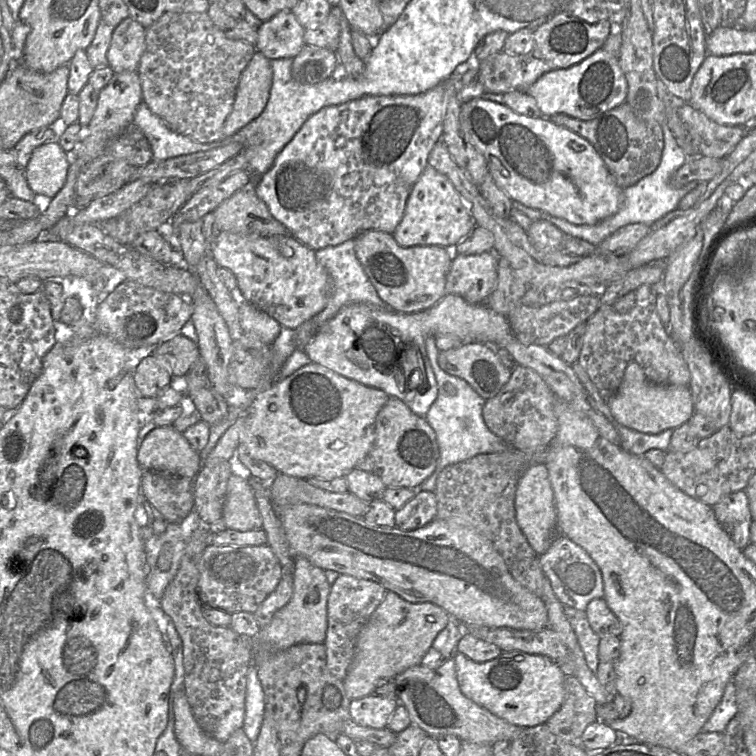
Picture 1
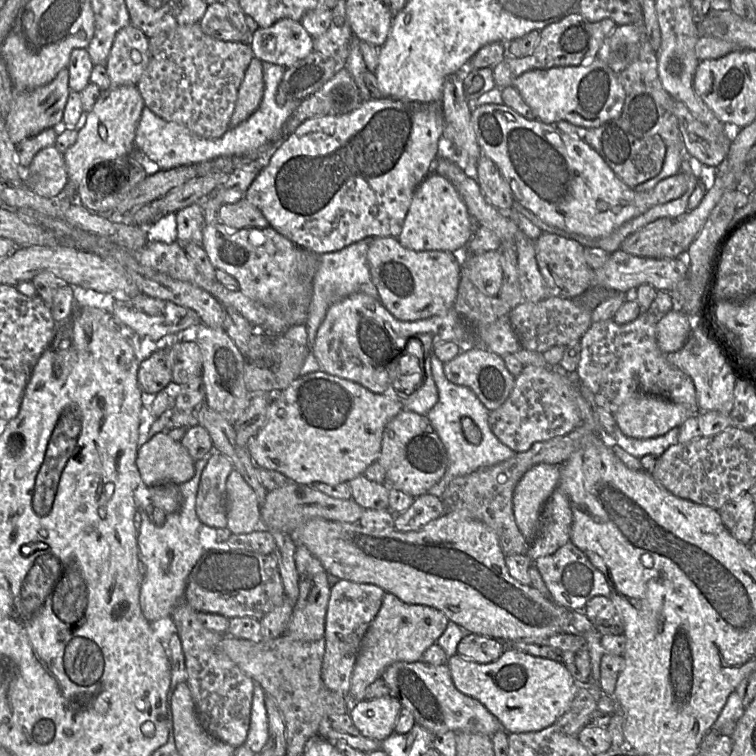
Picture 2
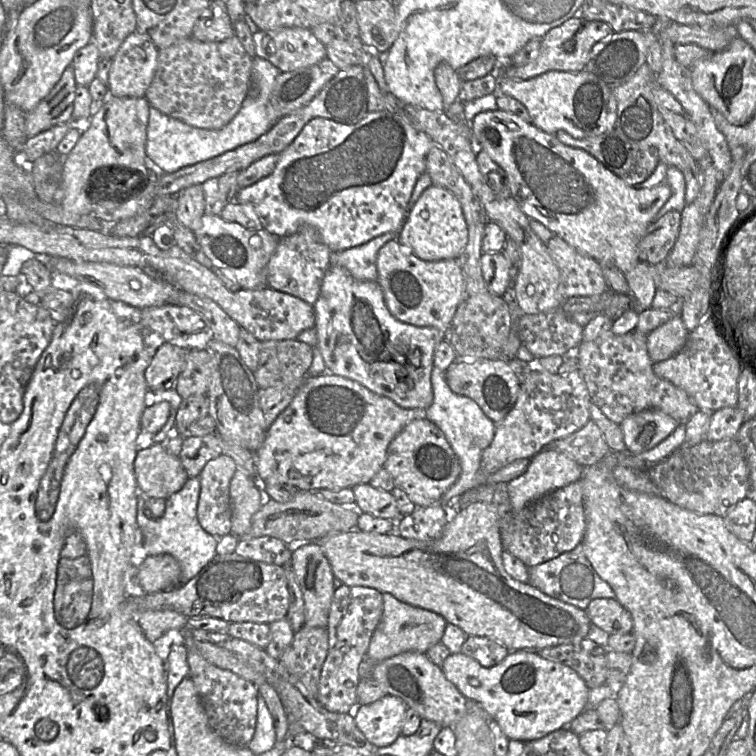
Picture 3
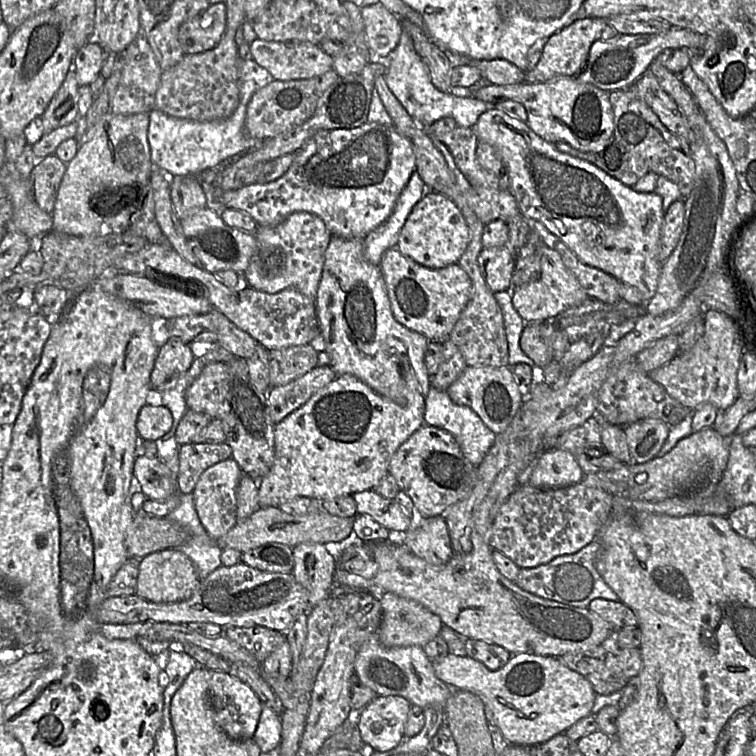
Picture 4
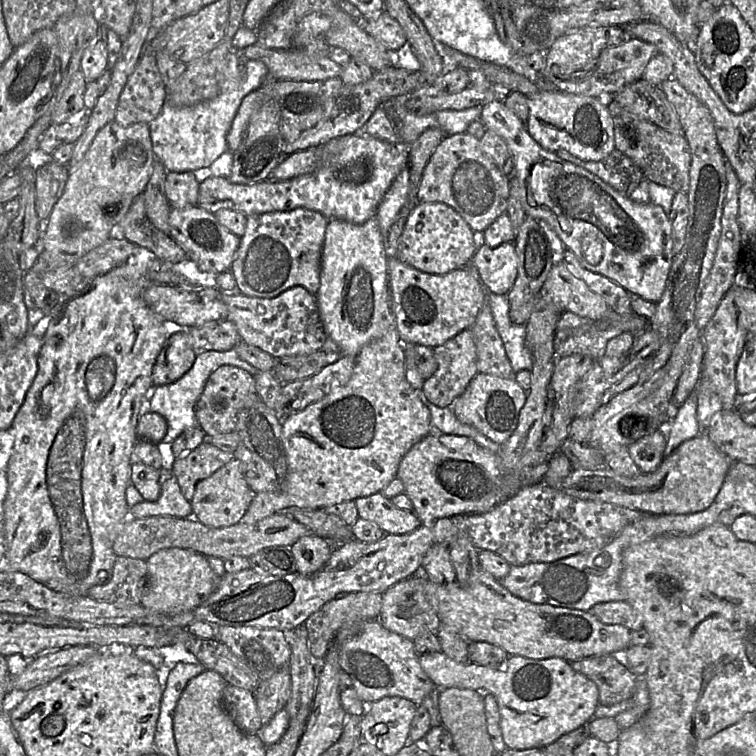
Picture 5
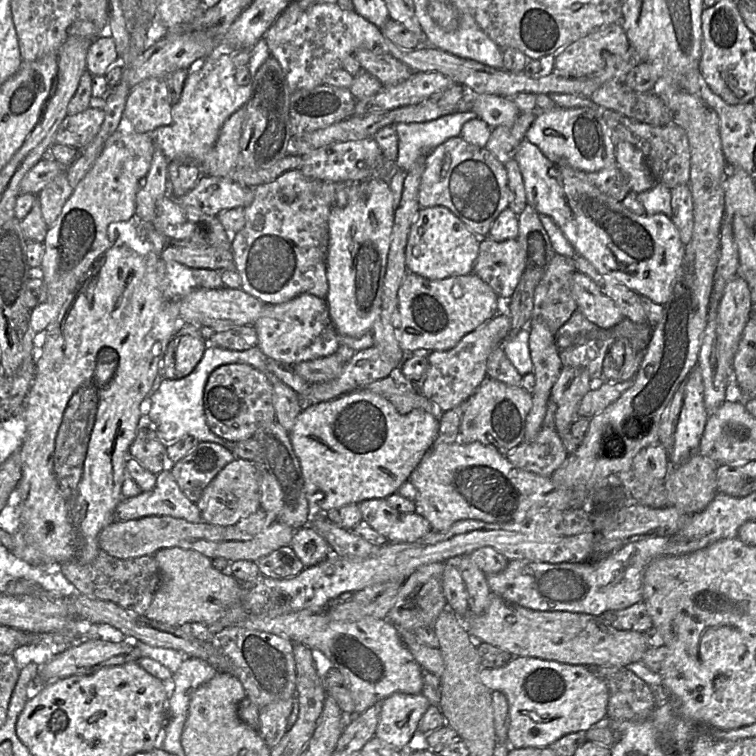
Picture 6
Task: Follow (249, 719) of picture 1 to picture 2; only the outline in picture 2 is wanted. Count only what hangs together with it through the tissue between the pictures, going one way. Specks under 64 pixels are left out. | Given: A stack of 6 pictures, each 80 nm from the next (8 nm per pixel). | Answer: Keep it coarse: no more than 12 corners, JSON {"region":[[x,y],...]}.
{"region":[[255,683],[245,744],[256,755],[268,740],[263,688]]}

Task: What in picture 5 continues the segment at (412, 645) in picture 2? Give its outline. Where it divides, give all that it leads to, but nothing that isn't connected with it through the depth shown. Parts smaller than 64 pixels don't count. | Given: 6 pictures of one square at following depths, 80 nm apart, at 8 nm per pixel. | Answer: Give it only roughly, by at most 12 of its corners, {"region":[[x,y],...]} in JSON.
{"region":[[415,575],[382,593],[381,624],[409,640],[441,626]]}

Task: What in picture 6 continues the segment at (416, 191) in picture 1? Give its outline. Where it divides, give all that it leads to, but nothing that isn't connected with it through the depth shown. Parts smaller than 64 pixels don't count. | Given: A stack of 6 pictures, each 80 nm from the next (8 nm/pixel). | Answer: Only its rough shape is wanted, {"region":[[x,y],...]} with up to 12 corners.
{"region":[[444,206],[420,208],[405,251],[429,280],[473,272],[480,238]]}

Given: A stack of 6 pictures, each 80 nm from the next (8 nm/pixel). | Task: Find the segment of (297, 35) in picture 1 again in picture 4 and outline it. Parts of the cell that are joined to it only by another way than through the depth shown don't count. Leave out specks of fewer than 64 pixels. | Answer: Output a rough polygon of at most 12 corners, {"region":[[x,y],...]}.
{"region":[[309,42],[250,43],[275,80],[310,79],[333,58]]}

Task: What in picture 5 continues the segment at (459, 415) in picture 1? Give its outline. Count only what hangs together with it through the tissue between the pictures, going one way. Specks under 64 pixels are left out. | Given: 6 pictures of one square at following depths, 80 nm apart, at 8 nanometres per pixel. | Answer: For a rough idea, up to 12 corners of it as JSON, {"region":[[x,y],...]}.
{"region":[[429,406],[432,429],[465,436],[497,453],[500,445],[461,423],[452,406]]}

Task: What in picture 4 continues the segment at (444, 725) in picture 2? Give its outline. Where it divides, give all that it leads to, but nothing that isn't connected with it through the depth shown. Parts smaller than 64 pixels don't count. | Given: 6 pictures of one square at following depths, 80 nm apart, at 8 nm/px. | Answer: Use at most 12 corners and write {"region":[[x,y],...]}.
{"region":[[376,632],[355,675],[377,696],[444,707],[454,690],[421,647],[386,647]]}

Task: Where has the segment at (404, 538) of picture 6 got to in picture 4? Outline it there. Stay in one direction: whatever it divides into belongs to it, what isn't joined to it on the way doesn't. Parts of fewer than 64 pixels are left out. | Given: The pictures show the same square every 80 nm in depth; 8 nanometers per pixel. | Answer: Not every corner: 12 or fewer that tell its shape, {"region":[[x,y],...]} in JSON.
{"region":[[374,489],[353,495],[359,515],[405,533],[412,517]]}

